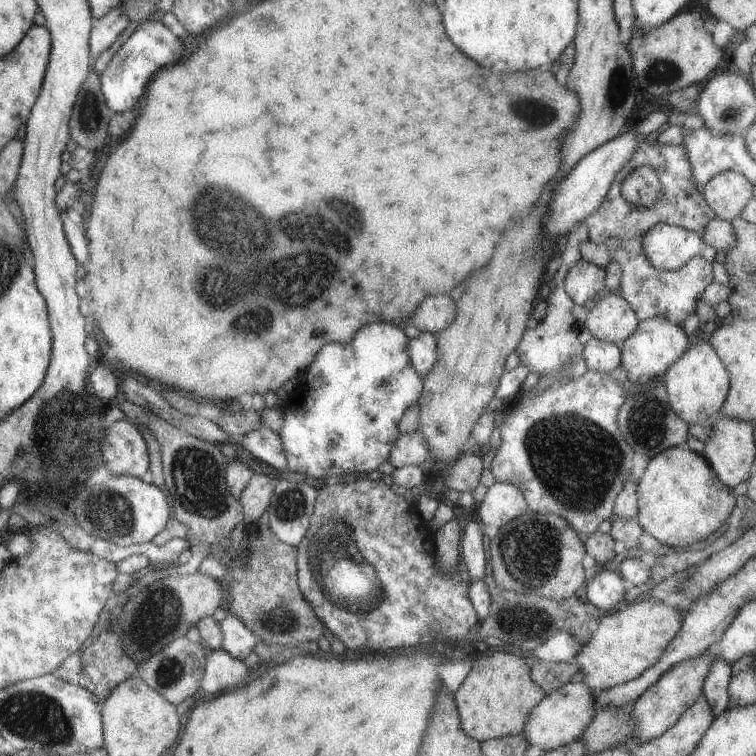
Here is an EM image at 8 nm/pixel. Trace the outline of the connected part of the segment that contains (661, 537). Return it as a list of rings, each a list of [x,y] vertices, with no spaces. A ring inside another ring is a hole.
[[[685,445],[669,448],[651,458],[646,466],[644,475],[637,484],[638,514],[634,519],[616,519],[611,529],[611,537],[615,542],[623,542],[627,549],[639,546],[640,536],[648,533],[662,544],[671,547],[687,547],[704,540],[716,530],[722,529],[727,518],[734,510],[737,497],[733,495],[729,486],[717,480],[713,469],[706,462],[702,454],[691,451]]]

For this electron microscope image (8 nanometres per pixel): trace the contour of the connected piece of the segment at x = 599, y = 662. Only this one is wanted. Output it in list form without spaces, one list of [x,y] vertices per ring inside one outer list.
[[[651,597],[632,605],[622,605],[600,619],[598,628],[582,645],[572,663],[584,673],[583,681],[594,693],[631,681],[656,664],[680,632],[683,618],[676,606],[667,606]]]

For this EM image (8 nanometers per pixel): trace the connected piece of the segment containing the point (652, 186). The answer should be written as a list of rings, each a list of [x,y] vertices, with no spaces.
[[[646,165],[635,168],[621,184],[621,194],[630,208],[648,208],[658,200],[660,193],[658,173]]]

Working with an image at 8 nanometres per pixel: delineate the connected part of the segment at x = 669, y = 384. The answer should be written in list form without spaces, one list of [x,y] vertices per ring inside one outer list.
[[[710,343],[688,346],[684,354],[664,373],[662,381],[671,409],[689,425],[716,415],[729,393],[729,374]]]

